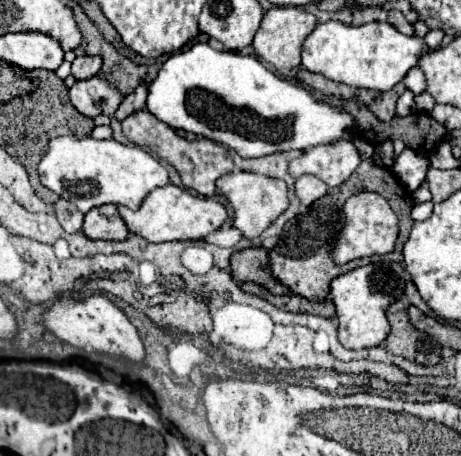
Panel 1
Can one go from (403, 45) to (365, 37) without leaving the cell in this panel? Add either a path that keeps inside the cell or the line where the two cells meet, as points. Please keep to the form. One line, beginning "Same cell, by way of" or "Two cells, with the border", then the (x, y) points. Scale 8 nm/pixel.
Same cell, by way of (382, 41)

